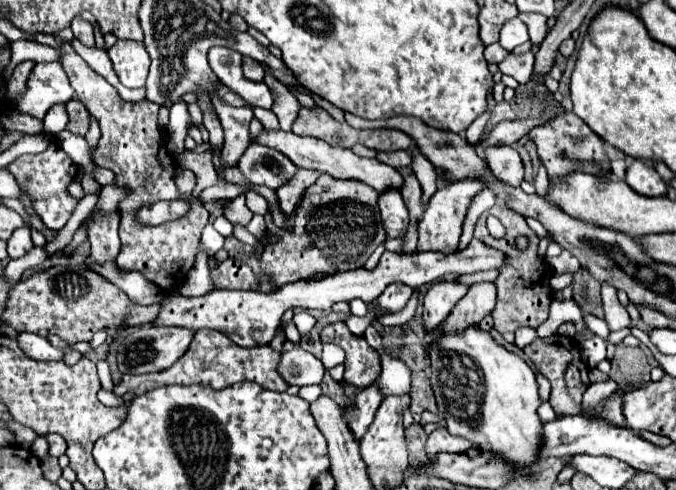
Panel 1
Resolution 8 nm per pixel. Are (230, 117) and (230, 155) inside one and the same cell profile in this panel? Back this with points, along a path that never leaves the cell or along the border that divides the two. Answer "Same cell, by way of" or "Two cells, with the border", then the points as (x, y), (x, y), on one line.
Same cell, by way of (230, 136)

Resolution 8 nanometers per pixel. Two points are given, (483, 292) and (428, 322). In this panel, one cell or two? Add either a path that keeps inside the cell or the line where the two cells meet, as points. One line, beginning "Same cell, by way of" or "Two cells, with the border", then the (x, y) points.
Two cells, with the border (438, 329), (450, 316), (452, 309), (458, 304), (458, 301), (466, 295), (469, 287)

